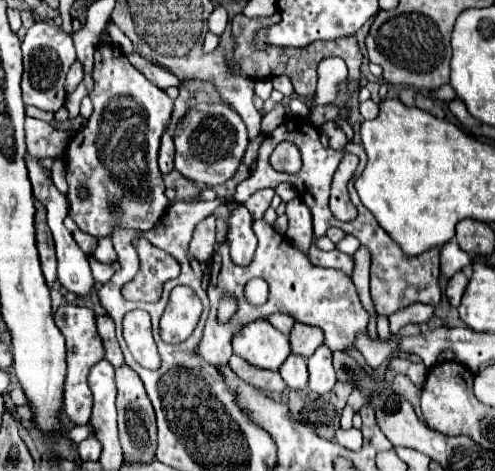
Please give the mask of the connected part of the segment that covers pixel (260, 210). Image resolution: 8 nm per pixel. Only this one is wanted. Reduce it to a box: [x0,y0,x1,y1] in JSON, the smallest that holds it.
[246,189,276,219]

